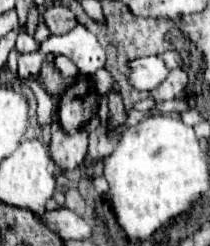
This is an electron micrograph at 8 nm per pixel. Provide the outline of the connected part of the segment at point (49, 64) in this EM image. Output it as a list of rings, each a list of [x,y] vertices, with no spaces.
[[[47,54],[45,60],[43,60],[43,68],[41,68],[41,86],[49,92],[49,94],[63,94],[69,86],[75,84],[77,76],[71,76],[71,78],[65,78],[61,76],[61,72],[55,68],[55,56],[57,54]]]

